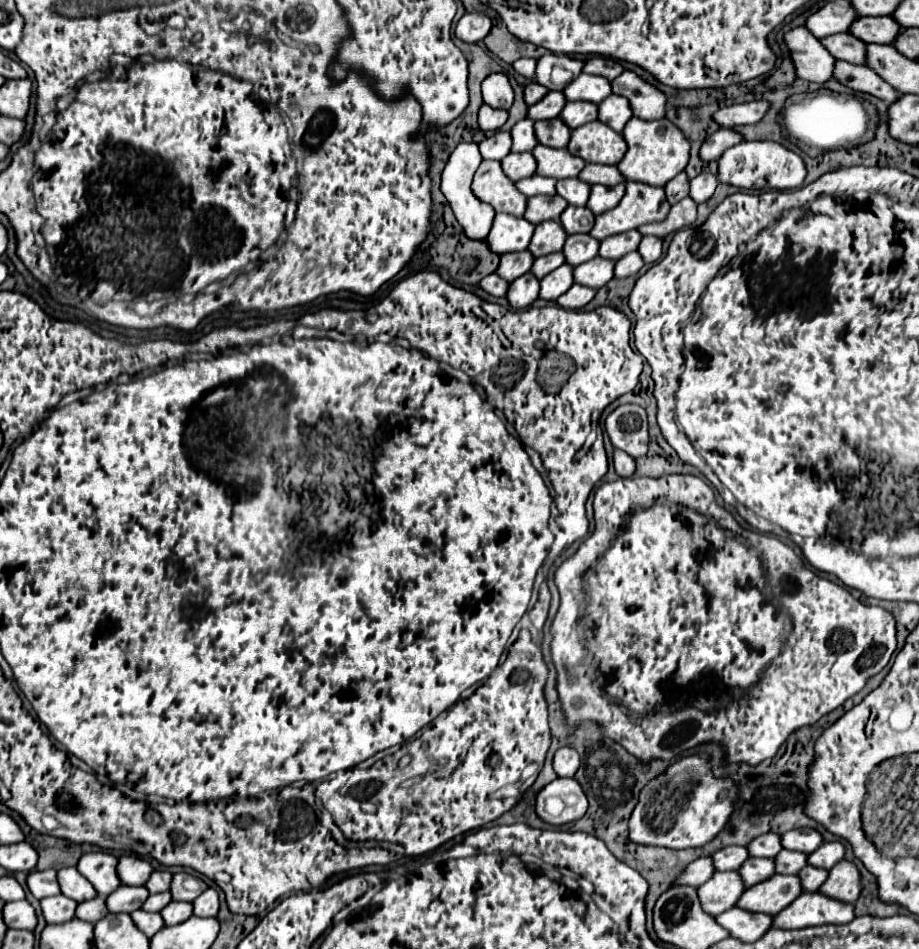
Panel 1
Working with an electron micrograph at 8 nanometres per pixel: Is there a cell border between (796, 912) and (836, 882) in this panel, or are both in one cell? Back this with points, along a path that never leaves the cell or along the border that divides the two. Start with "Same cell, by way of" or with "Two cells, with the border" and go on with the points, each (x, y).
Two cells, with the border (818, 892), (822, 892), (822, 894), (826, 896), (831, 896), (831, 899), (842, 900), (842, 902), (854, 904)

